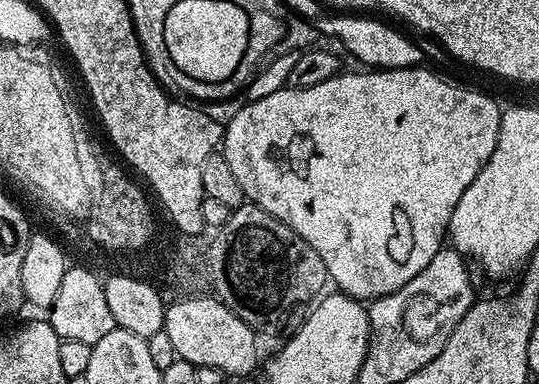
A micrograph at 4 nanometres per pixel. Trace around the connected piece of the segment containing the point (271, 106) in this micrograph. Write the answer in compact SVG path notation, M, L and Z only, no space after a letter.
M426 67L409 69L372 68L370 71L361 71L365 73L347 73L347 71L340 71L333 79L325 79L325 83L317 83L313 87L305 87L304 89L288 87L277 91L273 95L265 95L265 99L247 101L246 104L244 104L244 109L237 110L236 113L232 115L231 122L226 122L225 125L225 132L221 142L221 152L225 155L225 159L233 171L233 176L237 178L237 183L241 183L241 191L243 192L244 198L246 198L250 204L269 211L269 215L281 219L281 223L285 223L297 235L301 235L301 239L305 239L305 243L309 243L309 247L313 247L313 251L317 251L317 255L321 255L321 263L325 263L330 284L334 286L338 292L345 293L347 296L364 303L370 303L377 297L384 297L393 291L397 291L401 287L405 287L405 283L409 283L409 279L413 279L413 275L425 271L425 266L429 264L429 259L433 259L433 255L437 255L437 251L444 248L445 238L448 236L447 228L453 219L453 207L457 207L457 203L461 200L461 195L465 195L465 187L469 187L469 183L473 183L473 179L477 179L481 167L485 167L489 155L493 155L493 147L497 147L501 105L498 105L489 94L482 93L479 89L466 89L463 85L454 85L453 82L446 81L445 78L438 77L437 74L430 73L430 71L425 68Z

